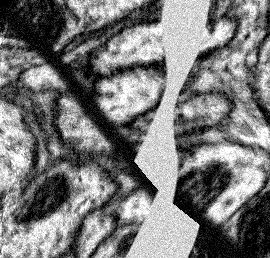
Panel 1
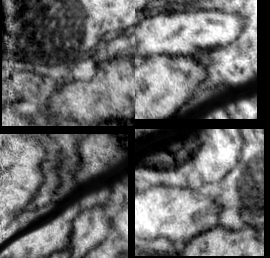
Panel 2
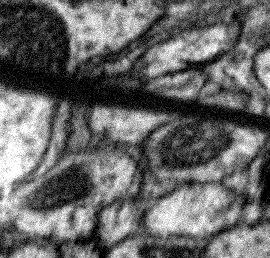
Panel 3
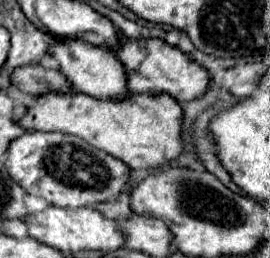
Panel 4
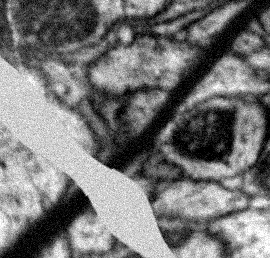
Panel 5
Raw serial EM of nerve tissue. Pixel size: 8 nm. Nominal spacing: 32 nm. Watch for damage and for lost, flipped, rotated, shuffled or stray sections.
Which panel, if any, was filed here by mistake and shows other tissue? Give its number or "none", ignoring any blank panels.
none

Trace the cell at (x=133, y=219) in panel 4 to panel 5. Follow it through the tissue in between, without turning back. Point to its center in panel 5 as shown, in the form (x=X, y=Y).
(x=95, y=234)

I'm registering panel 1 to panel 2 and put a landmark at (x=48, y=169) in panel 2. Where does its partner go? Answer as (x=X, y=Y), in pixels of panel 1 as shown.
(x=39, y=123)

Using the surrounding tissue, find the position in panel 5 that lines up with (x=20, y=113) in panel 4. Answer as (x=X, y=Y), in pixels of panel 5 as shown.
(x=259, y=77)

